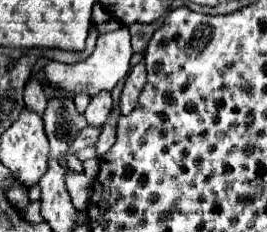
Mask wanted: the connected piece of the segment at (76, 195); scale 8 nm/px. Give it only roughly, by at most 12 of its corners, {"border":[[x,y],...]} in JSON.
{"border":[[66,162],[66,188],[78,210],[88,208],[90,184],[84,172],[74,172]]}

